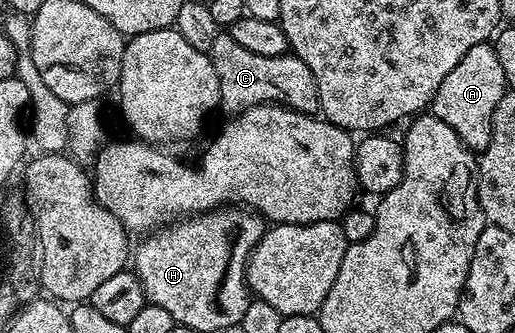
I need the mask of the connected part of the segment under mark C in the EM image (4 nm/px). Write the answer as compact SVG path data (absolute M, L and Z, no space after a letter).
M219 33L215 37L215 45L207 52L215 65L215 73L219 77L219 93L221 107L229 113L240 113L252 107L280 105L293 111L313 113L320 108L319 93L315 85L315 77L311 77L311 69L303 65L303 61L292 53L279 57L263 57L259 53L251 53L251 49L243 49L227 33Z

